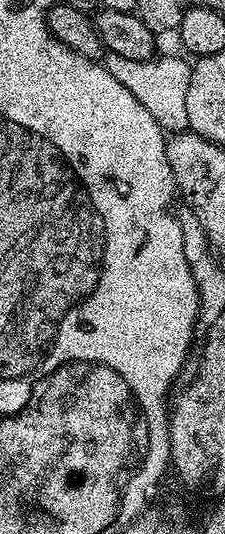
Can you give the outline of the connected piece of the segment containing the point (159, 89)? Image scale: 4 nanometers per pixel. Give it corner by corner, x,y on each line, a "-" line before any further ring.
108,53
104,65
116,81
138,101
148,113
155,117
162,129
168,133
180,133
188,129
187,91
191,81
191,64
178,57
155,57
145,61
134,61
122,54

